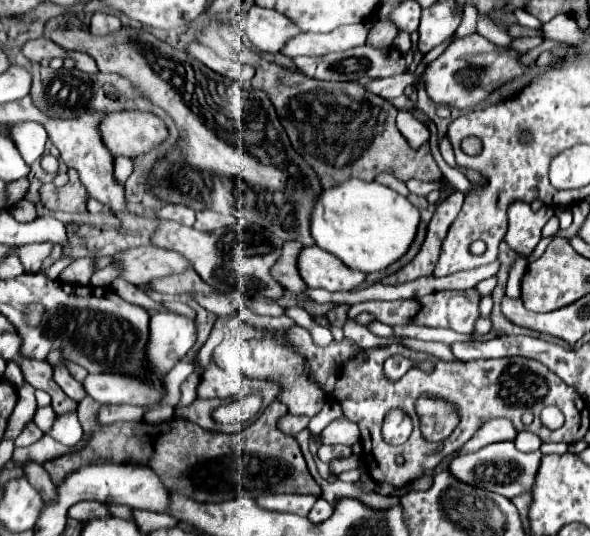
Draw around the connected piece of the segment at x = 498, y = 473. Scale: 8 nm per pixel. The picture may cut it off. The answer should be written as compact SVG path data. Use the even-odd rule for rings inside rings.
M512 441L492 443L492 445L486 445L484 449L476 451L476 453L466 453L466 455L456 457L450 463L450 473L466 485L486 489L486 491L492 491L492 493L500 493L506 499L512 499L512 497L532 489L534 473L538 471L540 457L542 457L540 451L532 451L532 453L518 451Z

